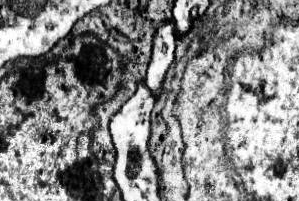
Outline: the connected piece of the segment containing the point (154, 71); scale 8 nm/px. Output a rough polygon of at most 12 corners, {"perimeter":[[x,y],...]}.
{"perimeter":[[173,23],[155,33],[145,79],[155,99],[163,93],[167,69],[175,61]]}

